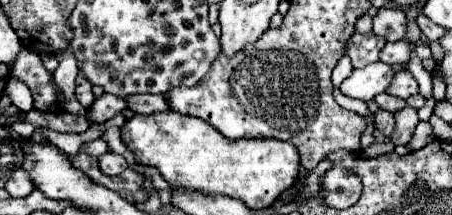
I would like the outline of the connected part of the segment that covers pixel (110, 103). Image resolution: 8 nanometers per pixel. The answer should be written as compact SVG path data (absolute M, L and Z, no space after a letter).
M103 93L99 99L95 99L93 107L91 107L89 113L87 113L87 119L89 119L89 121L97 121L97 123L105 123L105 121L109 121L111 117L115 117L117 113L125 111L125 109L127 109L125 99L121 99L121 97L117 97L117 95Z

